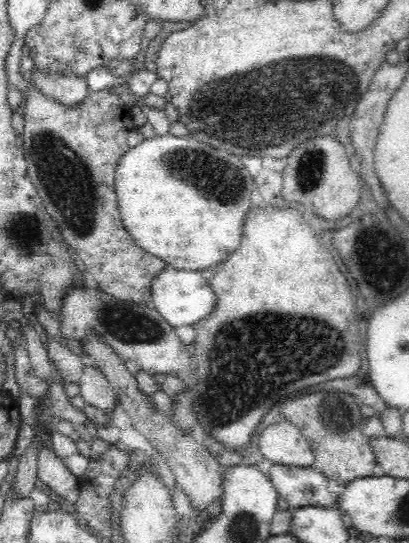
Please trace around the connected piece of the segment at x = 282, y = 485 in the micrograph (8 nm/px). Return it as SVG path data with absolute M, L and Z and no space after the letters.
M279 464L271 466L267 473L269 480L275 486L277 493L279 493L289 505L289 510L304 508L311 505L315 507L330 508L339 498L328 491L328 478L325 477L319 470L312 467L285 467Z

